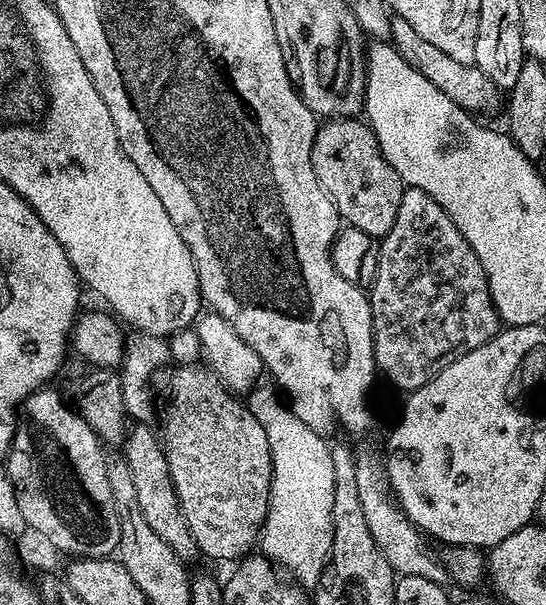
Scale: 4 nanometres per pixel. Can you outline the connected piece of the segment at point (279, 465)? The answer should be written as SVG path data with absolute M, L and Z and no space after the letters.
M264 387L254 389L247 397L249 409L267 431L273 460L269 510L261 527L259 549L282 570L290 569L302 586L313 587L324 572L332 551L332 505L335 496L332 448L322 434L311 431L311 427L296 417L278 397Z

